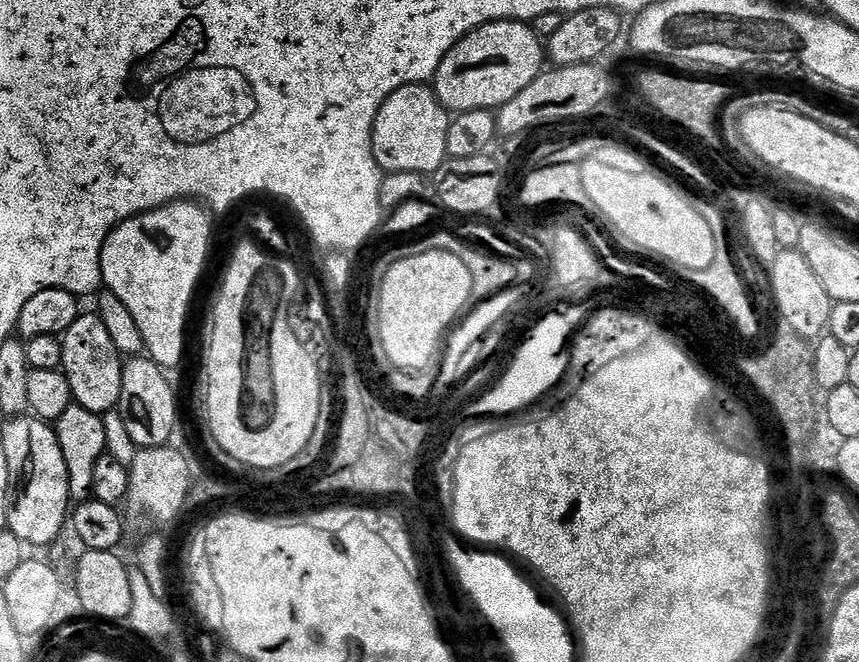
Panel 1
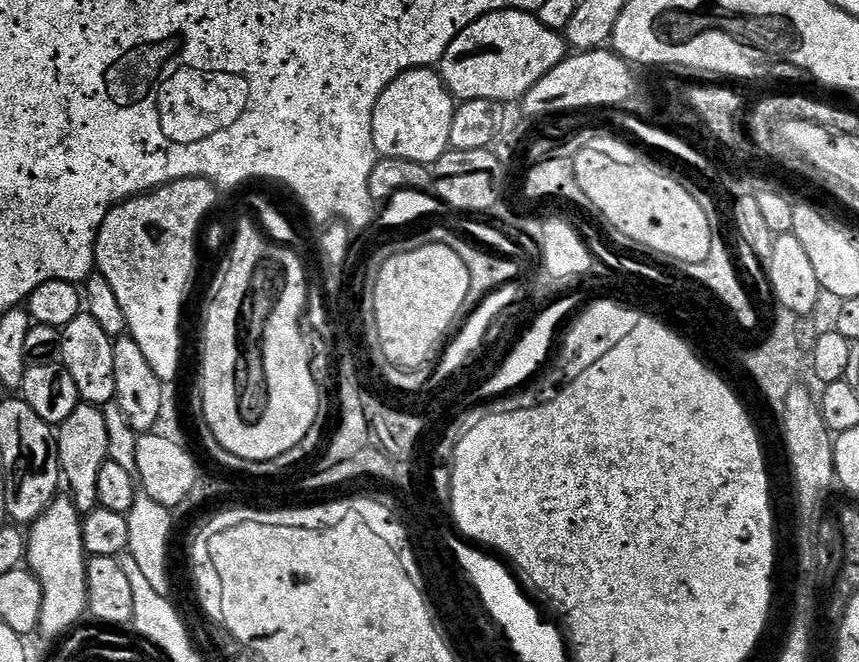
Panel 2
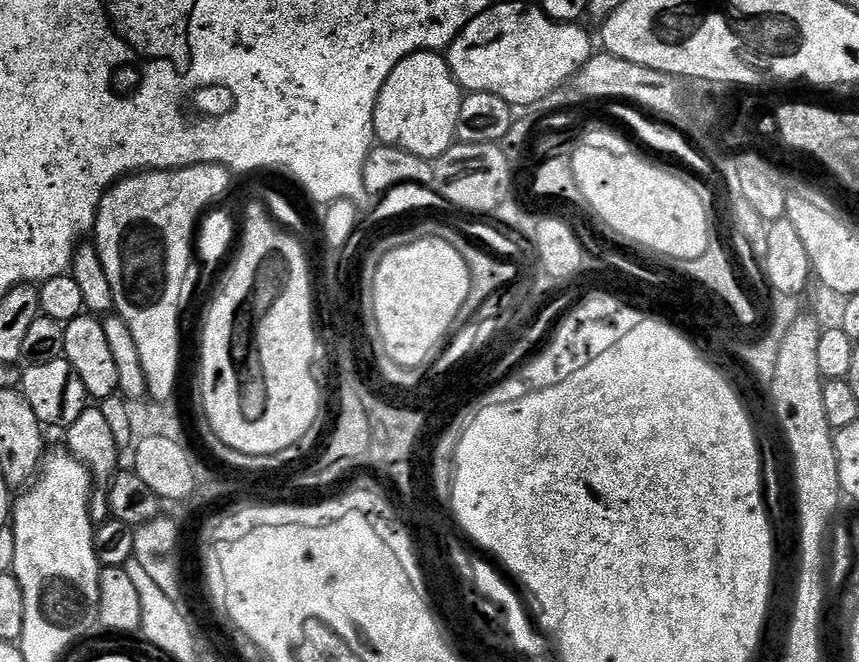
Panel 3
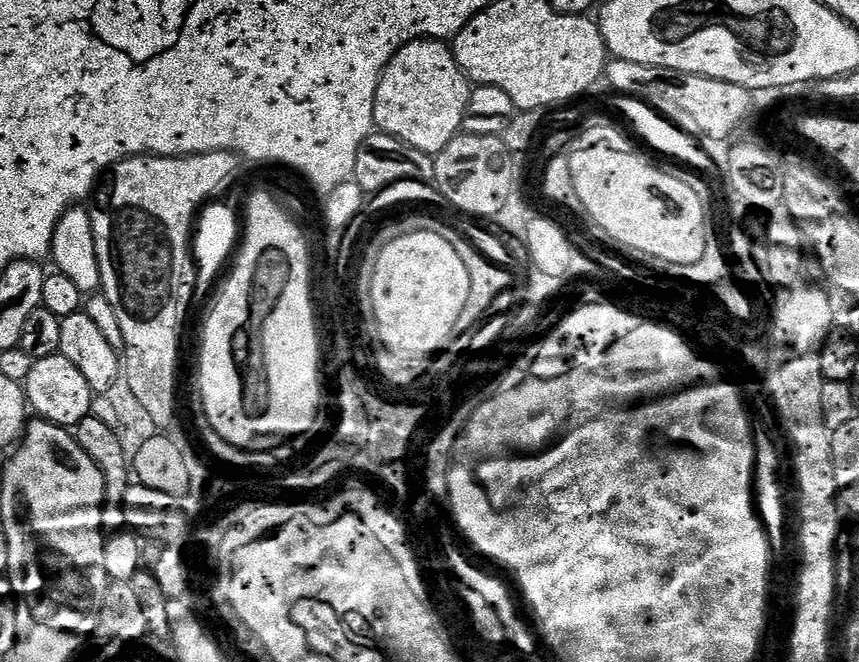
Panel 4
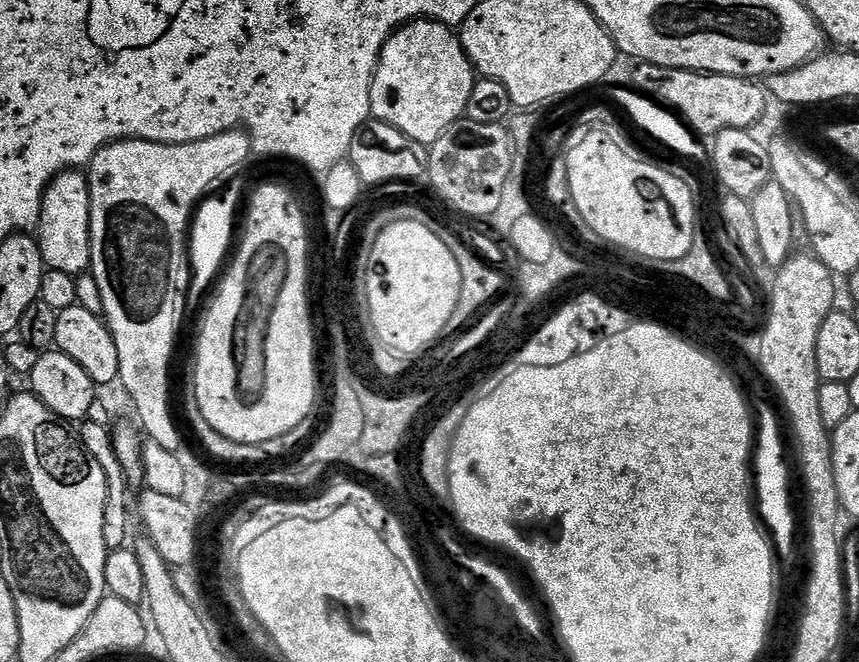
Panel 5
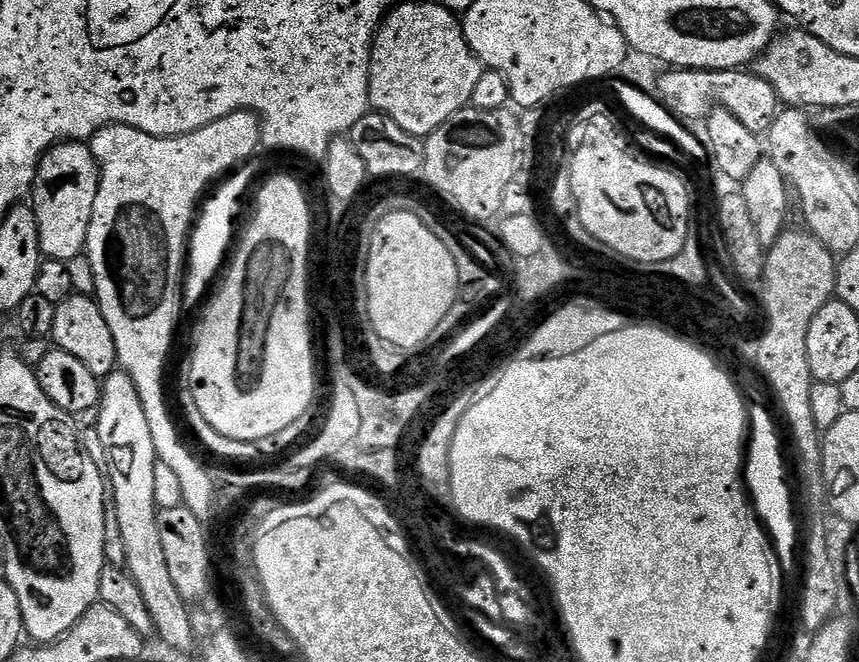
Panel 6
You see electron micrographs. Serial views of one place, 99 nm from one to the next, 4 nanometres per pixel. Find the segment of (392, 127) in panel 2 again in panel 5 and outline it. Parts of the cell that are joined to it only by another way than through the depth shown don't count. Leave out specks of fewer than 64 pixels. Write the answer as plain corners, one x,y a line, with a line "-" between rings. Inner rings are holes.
423,18
409,20
393,32
380,52
370,90
371,119
386,122
414,142
430,146
465,115
477,79
459,35
449,25

